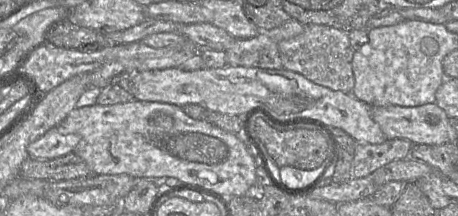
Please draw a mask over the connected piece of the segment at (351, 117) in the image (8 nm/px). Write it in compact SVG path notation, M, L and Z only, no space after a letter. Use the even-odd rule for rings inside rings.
M224 66L183 71L178 67L135 72L130 76L130 93L134 99L161 102L182 107L198 104L204 109L227 115L245 116L263 107L283 122L318 120L330 128L340 128L357 143L381 144L387 138L373 120L372 106L355 98L352 93L332 90L315 84L303 75L282 69L245 66Z

